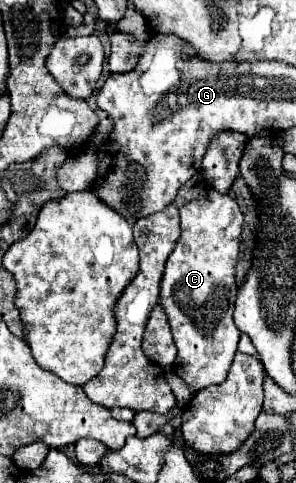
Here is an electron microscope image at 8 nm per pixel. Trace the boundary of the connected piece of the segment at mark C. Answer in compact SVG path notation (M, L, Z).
M208 187L200 195L202 197L180 207L180 231L182 233L180 233L180 239L172 255L166 261L166 273L160 285L160 305L164 307L168 315L174 343L178 347L174 373L180 375L196 391L204 389L206 385L222 383L226 379L236 347L238 347L240 331L236 331L236 325L232 321L232 305L236 301L234 267L238 259L238 243L240 243L240 231L242 231L242 221L244 221L238 203L230 195L218 193L212 187Z

